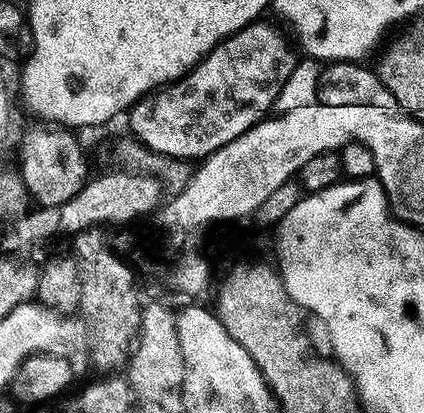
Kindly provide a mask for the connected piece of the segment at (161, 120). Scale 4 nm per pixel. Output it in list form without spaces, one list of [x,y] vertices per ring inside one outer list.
[[[266,20],[252,21],[242,30],[217,43],[186,75],[148,93],[133,104],[126,116],[131,135],[144,147],[169,159],[202,160],[269,115],[297,63],[297,53],[294,48],[290,48],[280,29]]]

